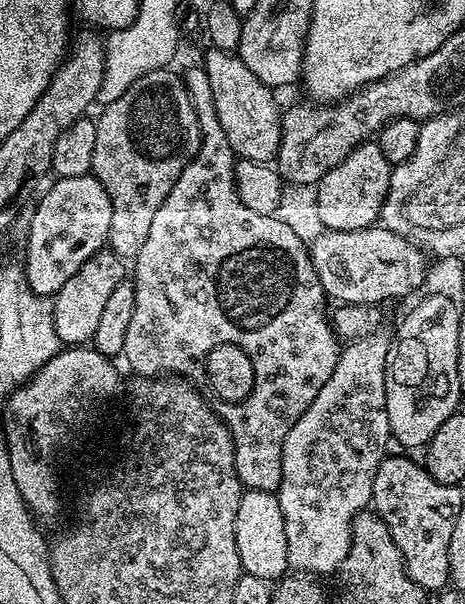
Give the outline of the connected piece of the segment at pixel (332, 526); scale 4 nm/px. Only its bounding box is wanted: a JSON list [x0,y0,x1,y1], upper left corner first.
[277,334,392,573]

